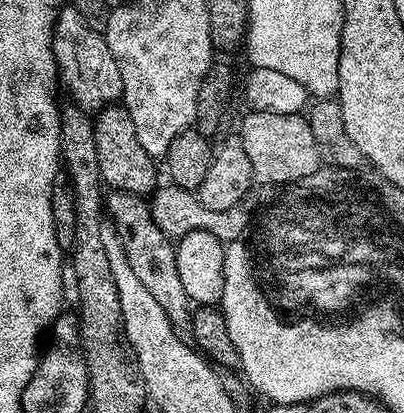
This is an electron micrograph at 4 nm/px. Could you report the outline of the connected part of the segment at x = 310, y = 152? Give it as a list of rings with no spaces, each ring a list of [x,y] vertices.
[[[251,110],[244,116],[237,137],[245,144],[245,152],[249,155],[252,179],[256,183],[264,182],[264,187],[301,180],[301,176],[310,176],[321,167],[317,140],[313,140],[313,128],[309,128],[303,114]]]

